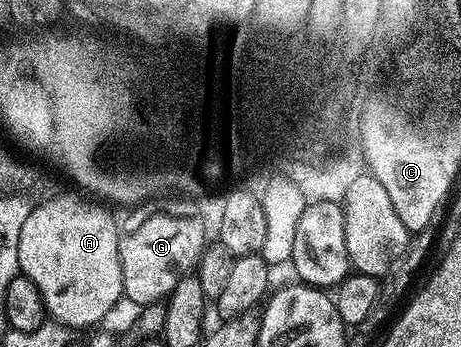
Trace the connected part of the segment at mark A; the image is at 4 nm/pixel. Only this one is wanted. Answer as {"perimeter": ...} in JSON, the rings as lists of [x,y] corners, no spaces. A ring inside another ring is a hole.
{"perimeter":[[[73,192],[58,193],[31,208],[24,227],[20,227],[18,267],[21,276],[36,283],[47,314],[77,329],[104,320],[124,294],[118,254],[119,222],[114,222],[105,204]]]}

